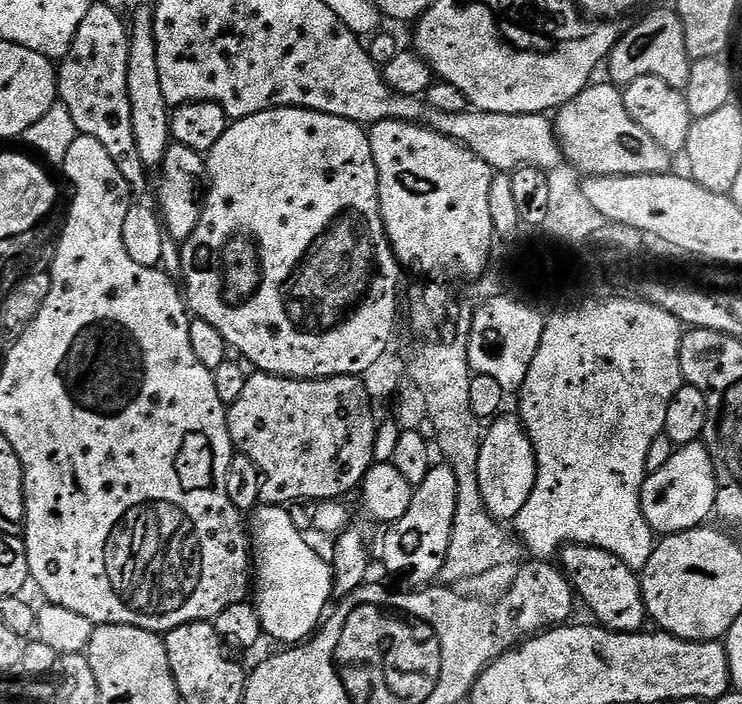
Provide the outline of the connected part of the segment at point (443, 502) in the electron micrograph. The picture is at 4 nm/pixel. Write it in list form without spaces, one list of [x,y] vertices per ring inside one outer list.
[[[445,464],[433,465],[426,481],[415,487],[410,510],[387,527],[382,542],[382,560],[388,571],[412,576],[413,587],[427,587],[447,565],[454,514],[457,512],[457,475]]]

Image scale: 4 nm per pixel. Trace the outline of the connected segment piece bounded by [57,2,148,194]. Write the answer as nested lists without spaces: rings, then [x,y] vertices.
[[[94,2],[86,12],[86,17],[75,32],[74,42],[57,69],[57,95],[61,105],[70,112],[75,128],[79,135],[97,138],[102,146],[114,159],[115,166],[121,171],[129,188],[133,193],[140,194],[148,186],[148,169],[142,162],[136,146],[134,132],[132,132],[132,120],[130,118],[130,98],[128,98],[127,74],[130,33],[125,19],[119,17],[119,11],[110,8],[102,2]]]

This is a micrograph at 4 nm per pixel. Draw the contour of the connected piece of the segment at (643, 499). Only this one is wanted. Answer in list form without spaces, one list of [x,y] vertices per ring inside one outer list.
[[[707,443],[681,444],[673,451],[670,462],[662,466],[662,470],[648,472],[642,490],[640,491],[640,505],[646,522],[653,533],[670,537],[676,532],[688,532],[691,528],[701,527],[708,515],[713,515],[716,507],[716,466]]]

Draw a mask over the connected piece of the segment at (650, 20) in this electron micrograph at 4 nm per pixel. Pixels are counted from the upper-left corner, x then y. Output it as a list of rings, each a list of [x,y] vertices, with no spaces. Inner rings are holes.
[[[671,7],[656,8],[648,12],[632,29],[625,31],[614,50],[608,55],[607,79],[617,86],[626,86],[634,78],[662,78],[670,86],[683,90],[690,82],[692,59],[686,50],[686,30],[682,30],[682,18]]]

